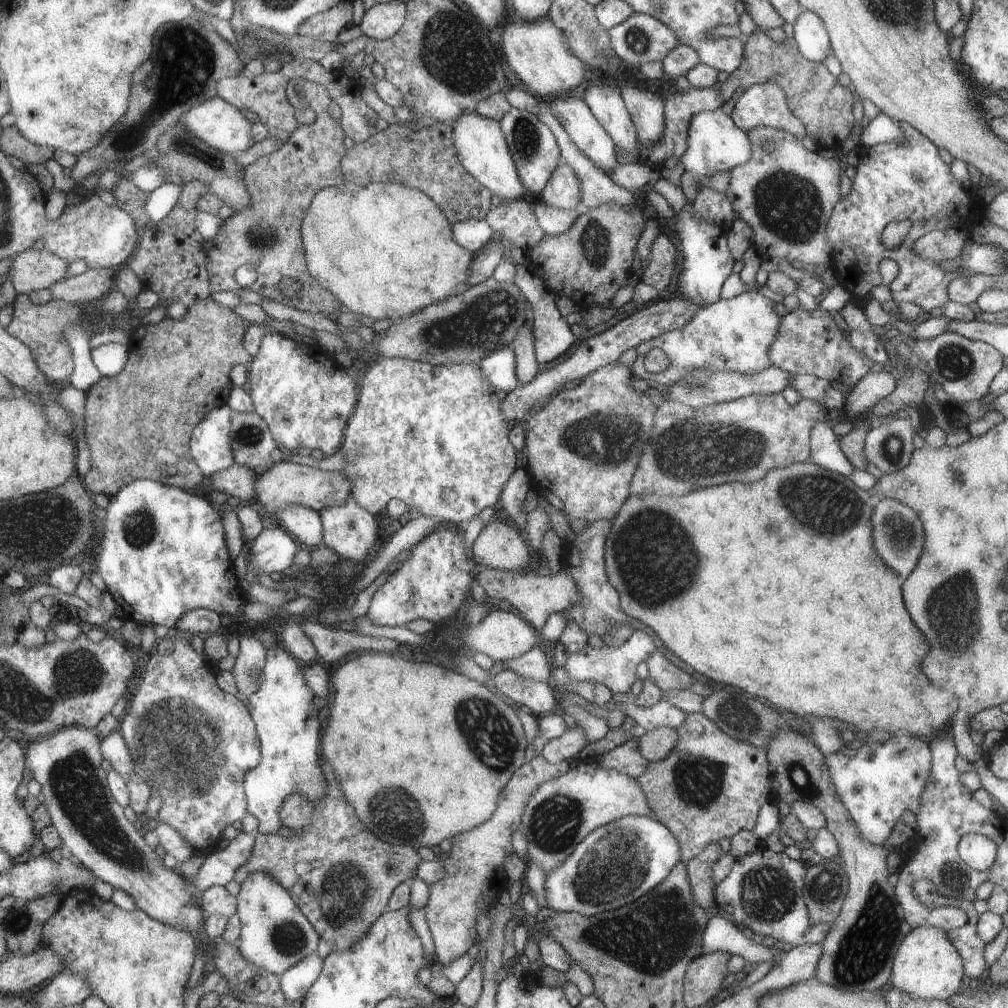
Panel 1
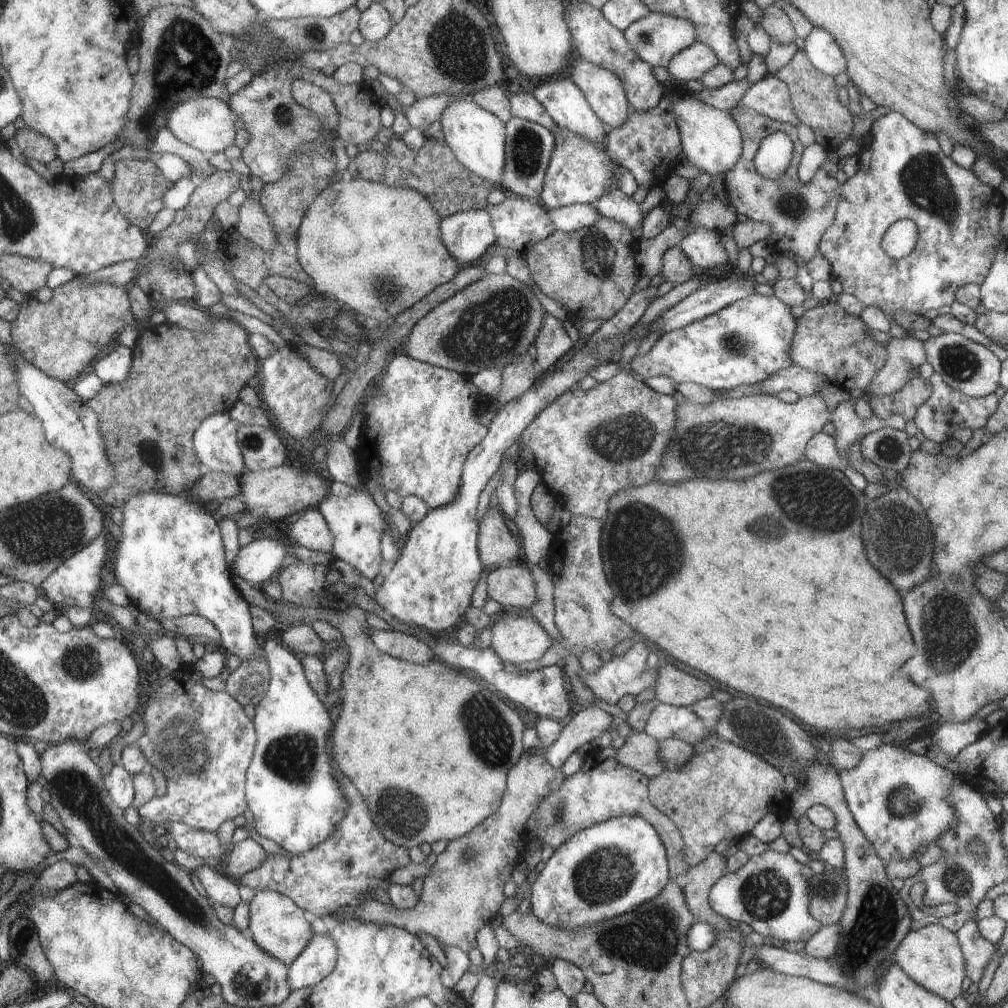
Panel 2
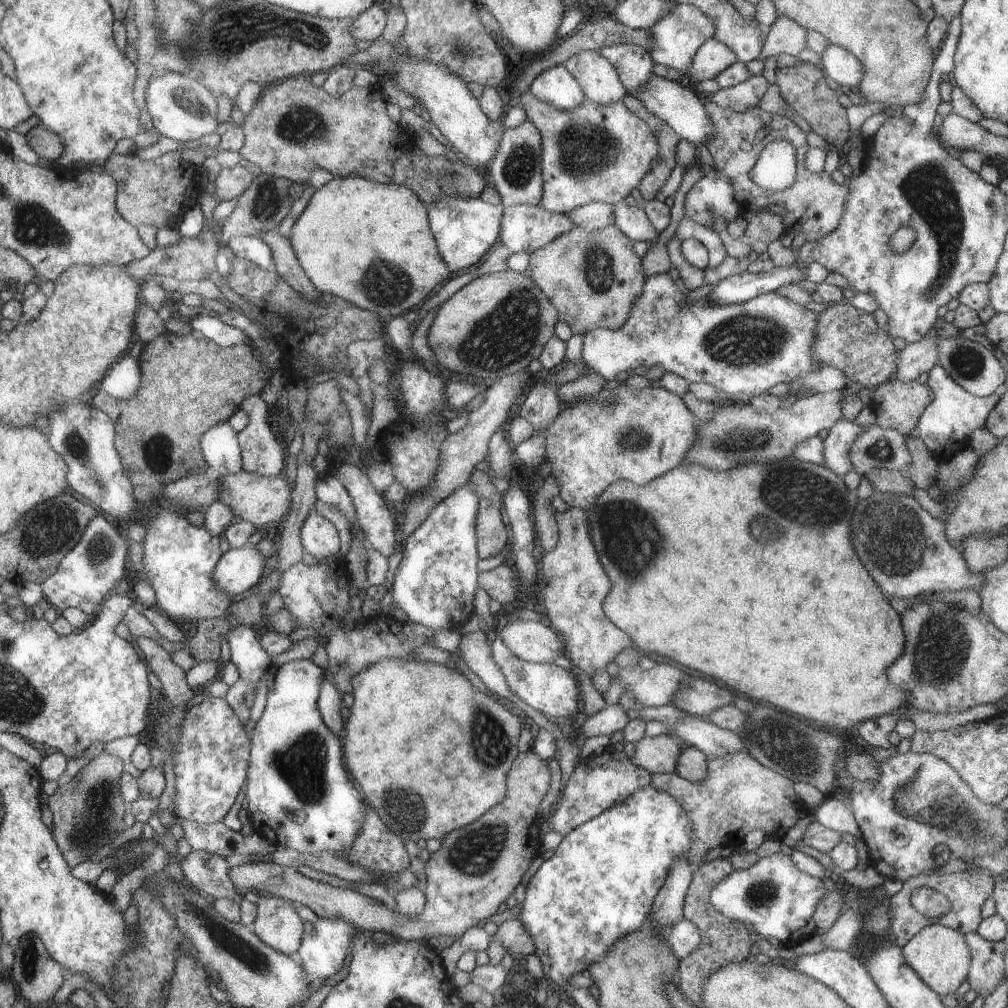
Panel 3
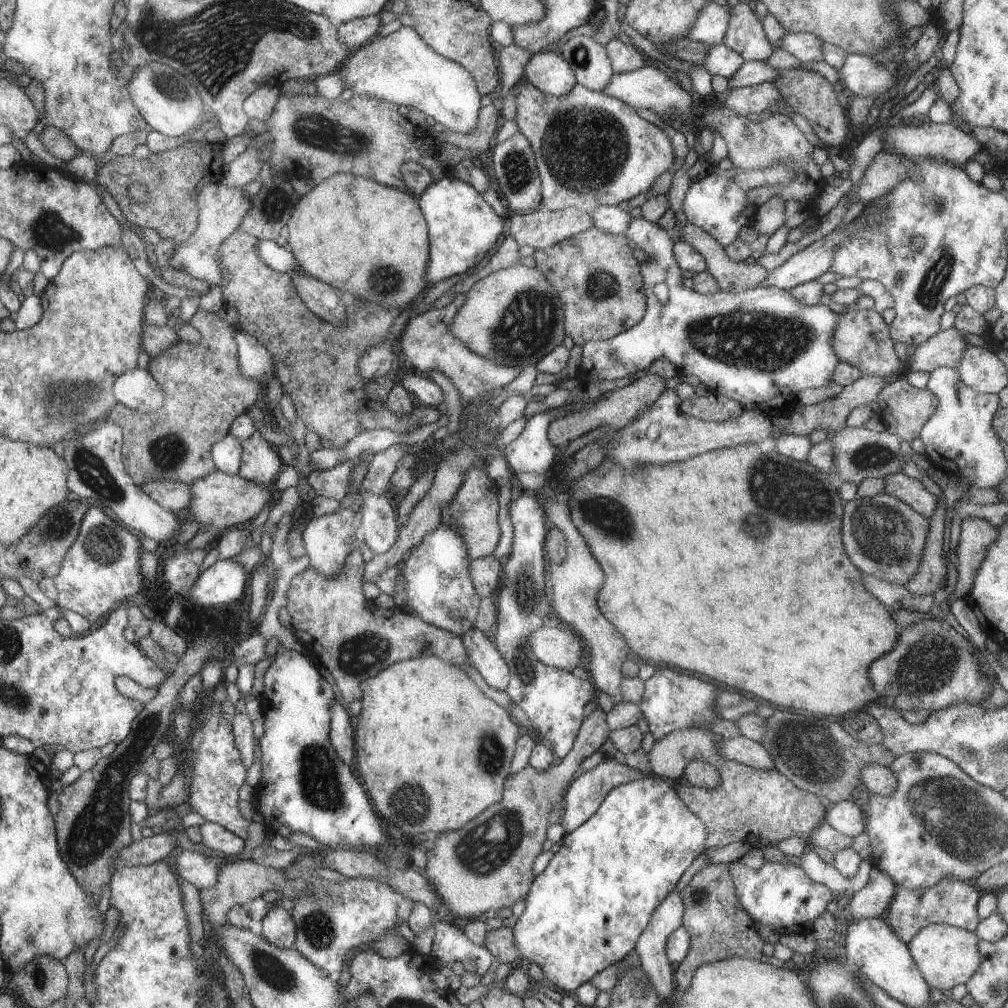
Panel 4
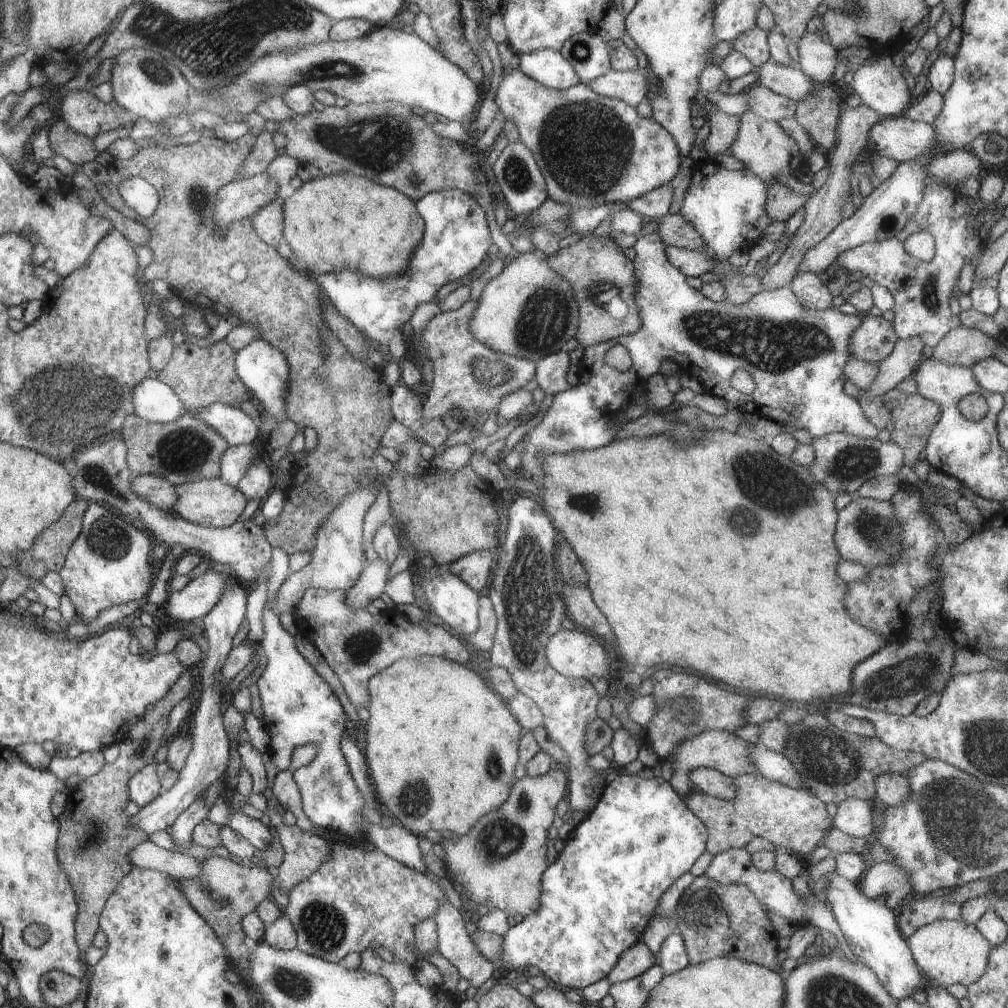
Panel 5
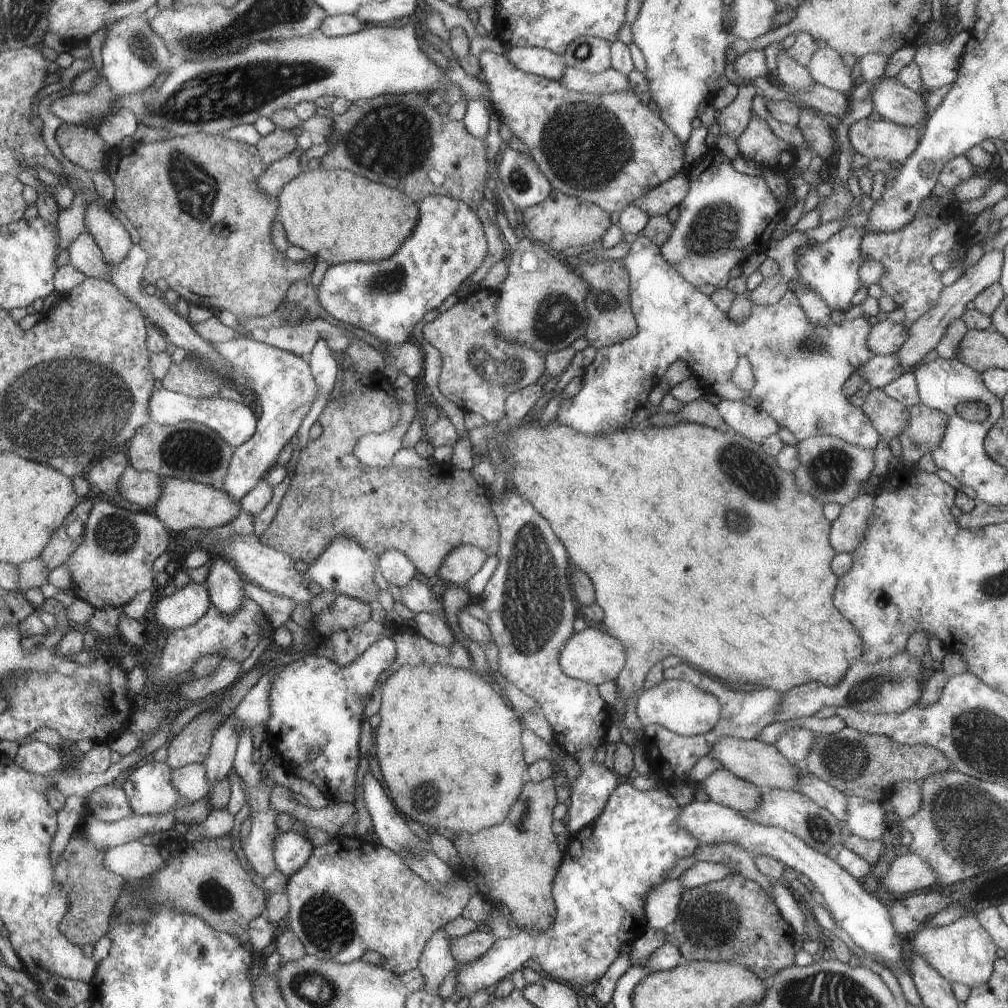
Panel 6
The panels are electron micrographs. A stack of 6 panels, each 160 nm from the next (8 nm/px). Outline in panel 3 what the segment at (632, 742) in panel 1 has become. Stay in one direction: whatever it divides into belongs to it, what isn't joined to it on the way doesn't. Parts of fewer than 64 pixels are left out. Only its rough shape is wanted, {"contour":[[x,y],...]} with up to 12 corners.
{"contour":[[679,736],[644,737],[631,761],[649,773],[674,773],[688,746]]}

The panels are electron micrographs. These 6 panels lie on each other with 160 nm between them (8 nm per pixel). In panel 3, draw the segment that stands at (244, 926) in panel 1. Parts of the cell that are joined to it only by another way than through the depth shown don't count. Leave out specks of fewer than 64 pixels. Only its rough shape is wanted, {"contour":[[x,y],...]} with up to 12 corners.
{"contour":[[260,895],[254,931],[287,955],[305,922],[290,901]]}

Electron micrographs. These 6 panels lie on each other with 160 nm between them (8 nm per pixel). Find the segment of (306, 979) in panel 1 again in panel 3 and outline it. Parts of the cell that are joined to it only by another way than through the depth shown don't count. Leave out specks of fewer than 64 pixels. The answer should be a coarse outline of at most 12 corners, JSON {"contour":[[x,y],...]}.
{"contour":[[344,919],[307,922],[291,957],[310,982],[342,970],[360,932]]}

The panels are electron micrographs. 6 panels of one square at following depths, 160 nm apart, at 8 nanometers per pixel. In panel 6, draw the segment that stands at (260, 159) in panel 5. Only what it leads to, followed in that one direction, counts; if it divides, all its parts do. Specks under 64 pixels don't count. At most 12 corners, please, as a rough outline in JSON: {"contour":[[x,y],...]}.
{"contour":[[276,127],[261,137],[260,158],[268,165],[299,153],[298,137]]}

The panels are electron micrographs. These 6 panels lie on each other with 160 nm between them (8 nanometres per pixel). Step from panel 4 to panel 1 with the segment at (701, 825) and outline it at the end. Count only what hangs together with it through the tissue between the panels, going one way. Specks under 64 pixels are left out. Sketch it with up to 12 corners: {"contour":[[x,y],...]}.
{"contour":[[626,815],[546,875],[546,907],[593,917],[655,889],[681,858]]}

